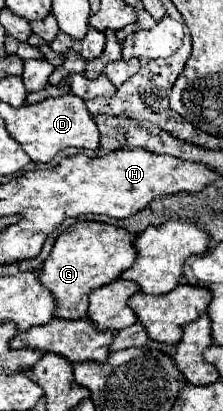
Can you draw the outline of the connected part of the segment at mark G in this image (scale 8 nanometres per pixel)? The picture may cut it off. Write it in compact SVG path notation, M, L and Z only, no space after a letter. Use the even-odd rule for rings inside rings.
M79 222L57 236L49 258L45 260L39 278L57 300L57 314L65 320L77 320L87 316L89 294L107 282L113 282L125 272L137 258L135 250L137 234L125 228L117 228L103 222Z

